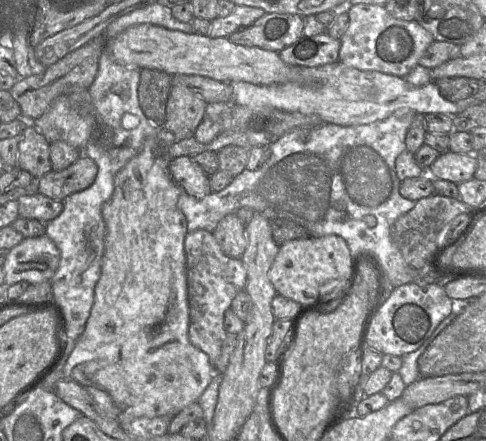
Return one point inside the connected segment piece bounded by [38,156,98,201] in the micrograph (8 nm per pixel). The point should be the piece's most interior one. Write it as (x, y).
(57, 185)

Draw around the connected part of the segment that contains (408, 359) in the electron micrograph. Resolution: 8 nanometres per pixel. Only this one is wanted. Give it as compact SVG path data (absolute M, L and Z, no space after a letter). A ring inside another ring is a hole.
M453 300L453 310L449 316L440 322L434 332L423 342L423 344L415 351L403 355L402 365L398 373L402 377L403 382L407 385L420 378L418 370L418 358L430 346L433 340L459 315L460 308L468 301Z

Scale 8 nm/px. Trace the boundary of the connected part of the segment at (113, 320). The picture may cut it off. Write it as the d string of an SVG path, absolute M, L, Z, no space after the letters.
M161 128L158 130L158 136L147 137L144 140L137 155L131 158L114 177L113 194L103 204L101 209L106 226L106 234L101 274L95 285L93 306L84 332L79 337L64 366L64 378L73 380L84 387L101 410L119 422L120 425L129 423L138 417L174 416L187 405L198 401L215 374L215 368L211 364L208 355L195 347L188 338L189 305L187 297L186 256L184 251L184 240L188 234L188 229L187 220L177 206L181 188L170 175L170 159L168 157L168 148L175 141L172 132Z

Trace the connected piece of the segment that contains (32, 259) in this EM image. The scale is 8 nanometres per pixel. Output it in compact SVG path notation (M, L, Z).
M45 234L36 238L24 238L8 251L2 266L5 285L20 281L30 284L50 281L58 268L60 252L55 243Z

